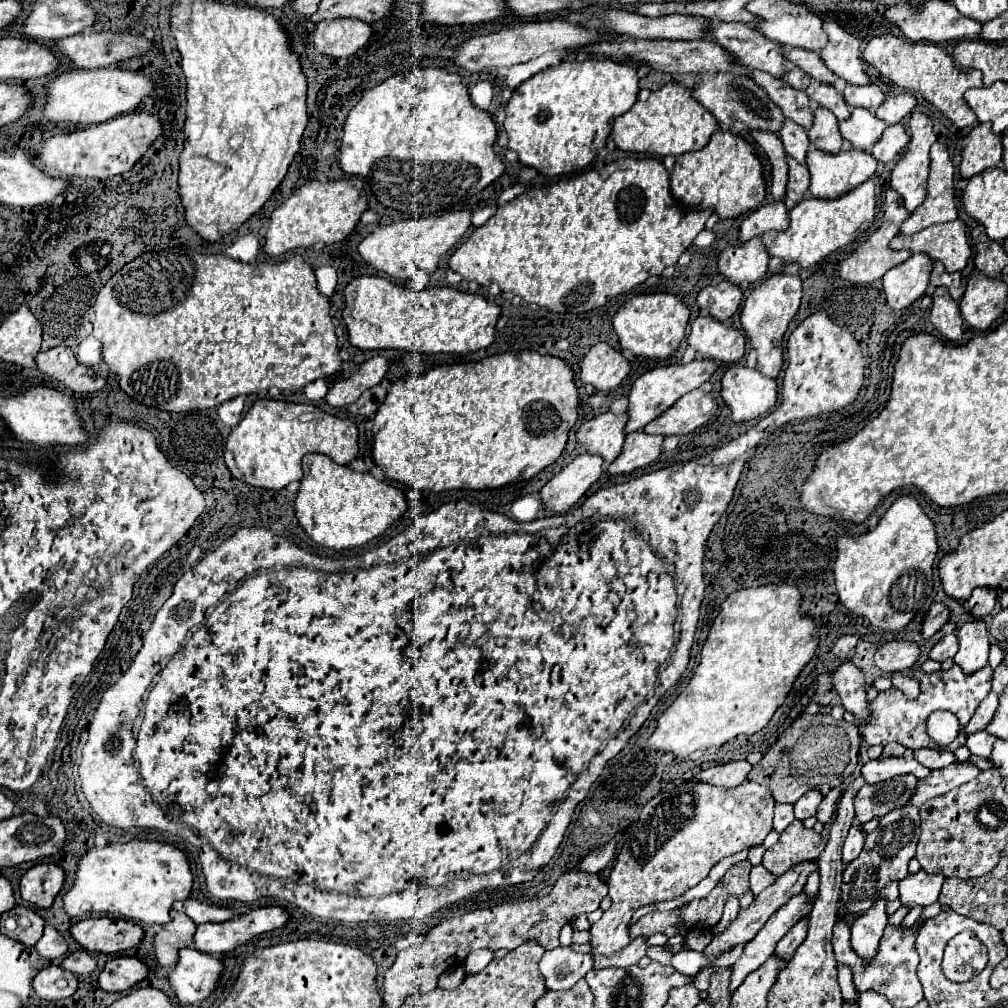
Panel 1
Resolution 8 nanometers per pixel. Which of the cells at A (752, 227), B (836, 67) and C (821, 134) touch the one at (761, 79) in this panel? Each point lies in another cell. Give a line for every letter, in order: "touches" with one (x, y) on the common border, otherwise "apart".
A: apart
B: apart
C: touches (812, 121)

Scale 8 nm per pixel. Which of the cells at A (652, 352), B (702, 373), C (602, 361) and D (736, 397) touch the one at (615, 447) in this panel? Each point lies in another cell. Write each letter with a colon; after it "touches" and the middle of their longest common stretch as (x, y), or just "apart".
A: apart
B: touches (626, 422)
C: apart
D: apart

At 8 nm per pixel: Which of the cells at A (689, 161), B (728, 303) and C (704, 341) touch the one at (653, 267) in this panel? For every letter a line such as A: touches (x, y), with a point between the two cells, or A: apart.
A: touches (683, 204)
B: apart
C: apart

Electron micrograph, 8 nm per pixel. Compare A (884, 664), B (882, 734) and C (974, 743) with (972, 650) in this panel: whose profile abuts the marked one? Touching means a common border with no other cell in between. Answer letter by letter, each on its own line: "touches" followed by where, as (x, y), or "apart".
A: apart
B: touches (965, 672)
C: apart

